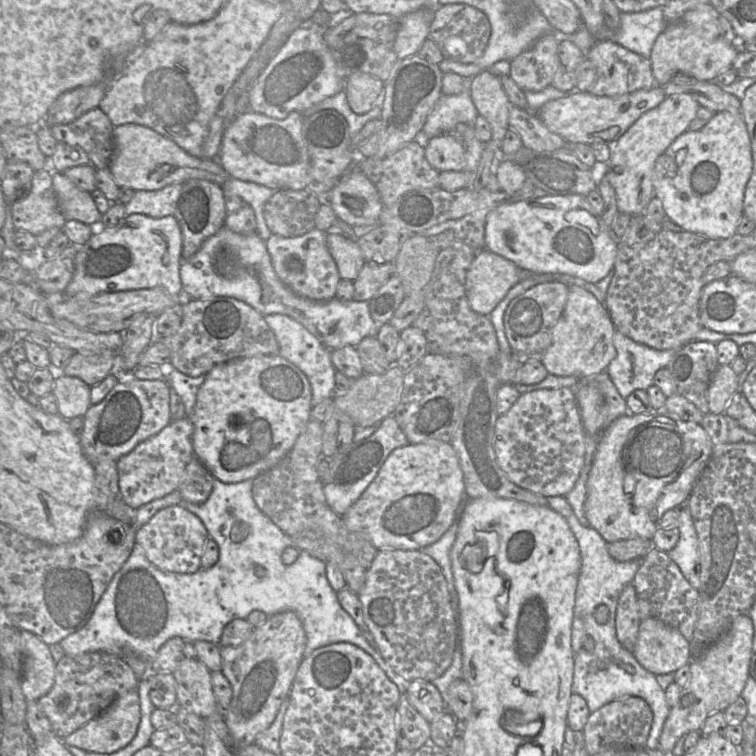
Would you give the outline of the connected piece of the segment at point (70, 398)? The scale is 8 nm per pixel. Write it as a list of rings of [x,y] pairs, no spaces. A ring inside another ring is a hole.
[[[56,371],[52,393],[58,402],[58,413],[66,420],[84,416],[89,407],[91,387],[77,377],[63,375]]]

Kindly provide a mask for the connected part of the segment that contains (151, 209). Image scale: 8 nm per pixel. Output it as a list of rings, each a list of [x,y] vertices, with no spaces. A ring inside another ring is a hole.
[[[173,183],[154,191],[136,191],[129,203],[125,204],[125,214],[140,213],[152,218],[171,216],[181,191],[182,183]]]

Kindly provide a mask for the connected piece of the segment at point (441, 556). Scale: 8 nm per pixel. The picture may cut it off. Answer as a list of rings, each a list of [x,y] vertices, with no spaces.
[[[454,523],[450,528],[434,543],[423,547],[422,552],[431,556],[437,564],[441,567],[443,575],[447,581],[449,594],[454,606],[454,609],[458,609],[458,596],[454,586],[454,579],[450,560],[450,550],[454,544],[458,531],[457,523]]]

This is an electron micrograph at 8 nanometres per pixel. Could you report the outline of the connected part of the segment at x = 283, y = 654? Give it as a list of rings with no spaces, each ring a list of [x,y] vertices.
[[[284,611],[269,616],[240,645],[220,646],[221,672],[233,691],[229,708],[220,712],[237,744],[253,744],[257,735],[273,723],[304,659],[306,642],[306,633],[299,617],[293,611]]]

